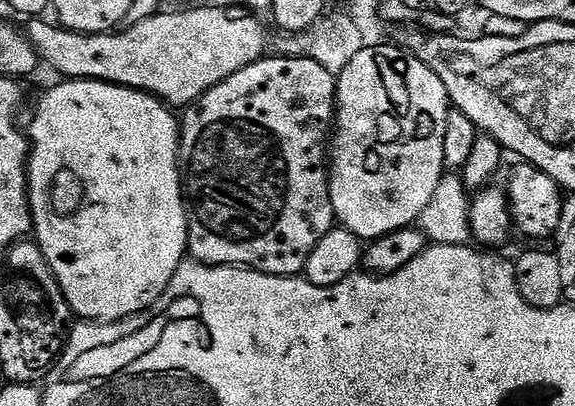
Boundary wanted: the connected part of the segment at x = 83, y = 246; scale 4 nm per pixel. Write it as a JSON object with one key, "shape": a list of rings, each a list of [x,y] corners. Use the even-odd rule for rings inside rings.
{"shape":[[[60,80],[40,98],[32,127],[27,127],[30,139],[28,156],[28,203],[32,209],[34,241],[46,256],[54,276],[64,293],[64,299],[77,319],[89,322],[121,322],[123,318],[133,318],[143,310],[148,310],[166,292],[174,272],[188,254],[188,208],[184,201],[184,187],[180,172],[180,122],[171,109],[159,98],[131,90],[125,86],[115,86],[109,82],[86,82],[83,80]]]}

